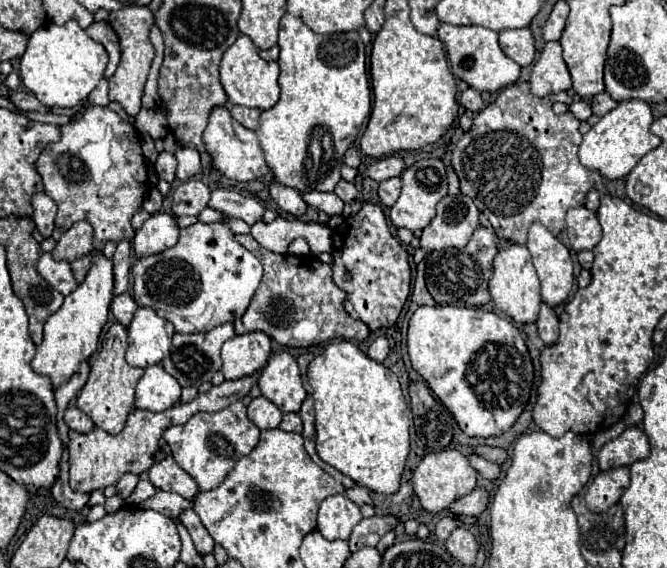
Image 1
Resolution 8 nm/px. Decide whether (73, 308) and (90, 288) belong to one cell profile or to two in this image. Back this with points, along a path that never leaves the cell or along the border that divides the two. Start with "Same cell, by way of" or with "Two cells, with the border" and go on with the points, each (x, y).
Same cell, by way of (88, 304)

